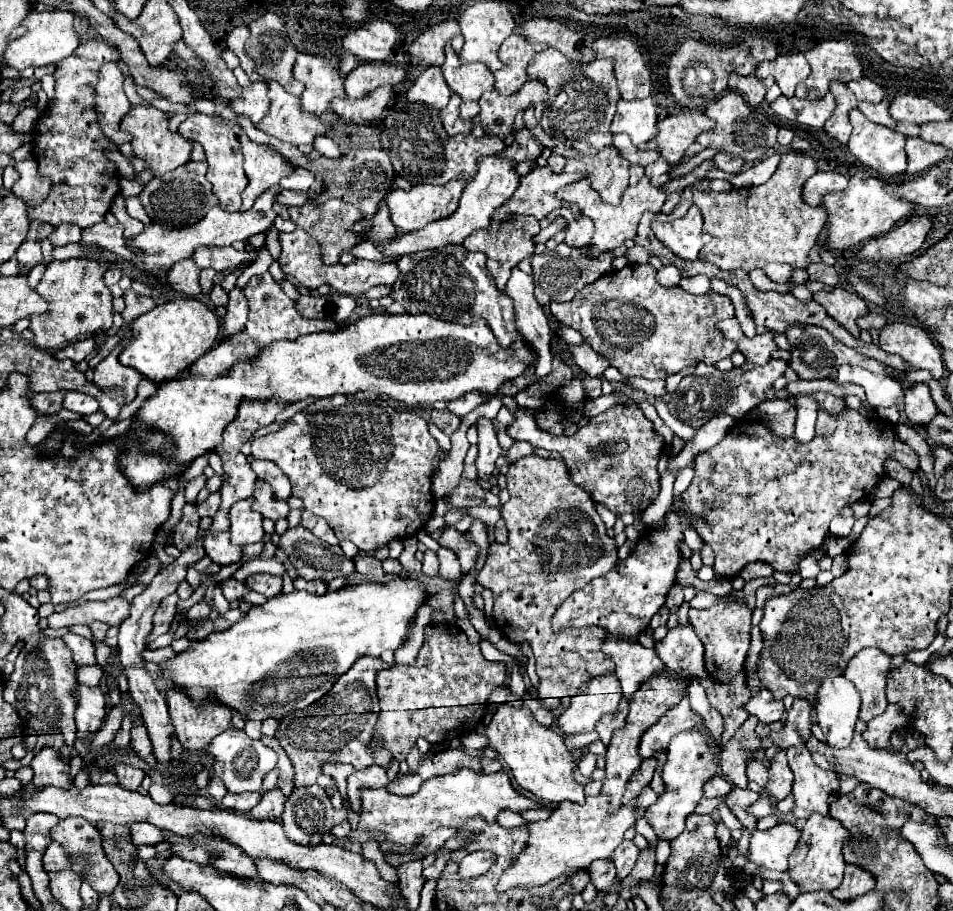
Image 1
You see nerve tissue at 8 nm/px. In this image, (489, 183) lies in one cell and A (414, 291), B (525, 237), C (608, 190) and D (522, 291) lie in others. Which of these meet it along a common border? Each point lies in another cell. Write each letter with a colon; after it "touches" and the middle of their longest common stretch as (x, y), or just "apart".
A: touches (431, 248)
B: touches (473, 232)
C: apart
D: apart

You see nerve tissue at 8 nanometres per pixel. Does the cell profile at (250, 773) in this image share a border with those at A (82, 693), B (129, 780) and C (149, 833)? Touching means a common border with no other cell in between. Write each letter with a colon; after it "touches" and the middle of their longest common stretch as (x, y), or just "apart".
A: apart
B: apart
C: apart

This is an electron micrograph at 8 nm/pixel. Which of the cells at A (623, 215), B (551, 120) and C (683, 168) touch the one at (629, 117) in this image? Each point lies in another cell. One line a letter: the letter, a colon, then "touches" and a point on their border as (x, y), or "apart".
A: apart
B: touches (613, 118)
C: apart

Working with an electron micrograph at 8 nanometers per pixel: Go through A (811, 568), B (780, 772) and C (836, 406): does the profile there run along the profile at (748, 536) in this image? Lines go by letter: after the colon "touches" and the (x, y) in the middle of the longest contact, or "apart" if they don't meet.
A: touches (798, 564)
B: apart
C: touches (841, 410)

